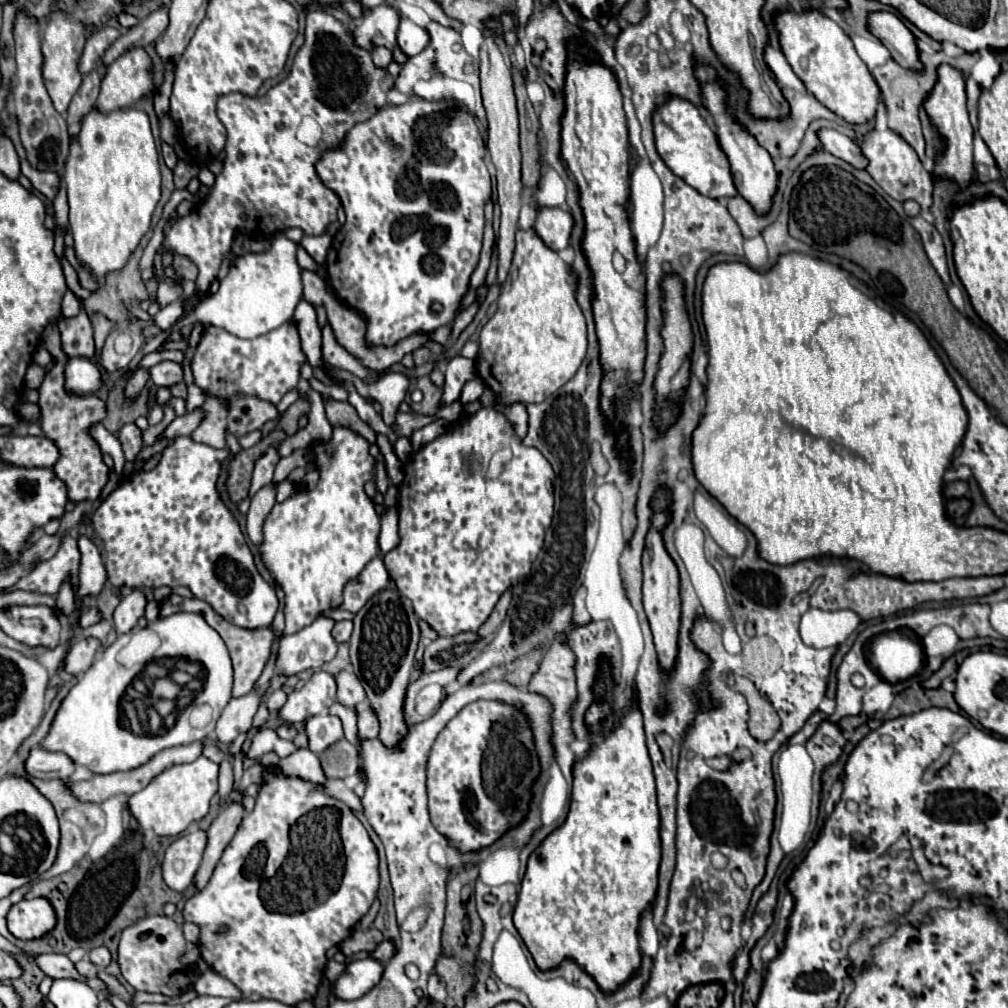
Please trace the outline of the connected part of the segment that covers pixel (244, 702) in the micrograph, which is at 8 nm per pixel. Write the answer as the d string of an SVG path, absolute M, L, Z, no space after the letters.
M253 689L249 695L229 701L215 729L219 743L231 743L241 731L251 729L251 721L253 721L253 715L257 713L259 701L261 701L259 689Z

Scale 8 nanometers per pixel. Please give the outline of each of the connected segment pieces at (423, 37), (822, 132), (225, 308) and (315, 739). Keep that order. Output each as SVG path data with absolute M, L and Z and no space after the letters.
M401 19L399 29L397 29L397 47L407 55L417 55L419 51L423 51L429 43L429 33L425 33L423 27L415 25L409 19Z
M819 129L817 137L819 137L823 149L833 153L835 157L841 157L843 161L851 163L857 169L865 169L865 157L861 157L861 149L857 147L857 143L853 139L849 139L847 135L843 135L835 129Z
M279 233L267 251L235 257L229 273L225 279L221 279L219 291L207 295L181 325L193 325L197 321L203 325L211 323L235 337L255 339L281 327L287 321L293 321L293 311L303 295L301 267L295 259L295 251L297 243Z
M313 715L305 719L305 733L309 737L309 749L313 753L321 753L331 743L339 741L343 737L341 719L335 715Z

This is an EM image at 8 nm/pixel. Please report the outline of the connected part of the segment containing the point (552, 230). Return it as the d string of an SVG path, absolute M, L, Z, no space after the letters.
M541 209L533 229L537 237L553 251L561 251L569 245L569 233L573 229L573 217L563 209Z

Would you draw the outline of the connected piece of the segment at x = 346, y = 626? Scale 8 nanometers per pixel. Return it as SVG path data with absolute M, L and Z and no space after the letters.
M337 621L335 627L333 627L333 639L335 639L337 643L345 643L345 641L349 641L351 631L353 631L351 621Z

